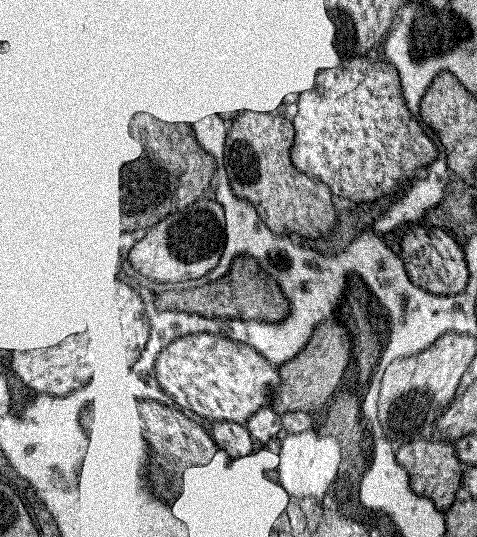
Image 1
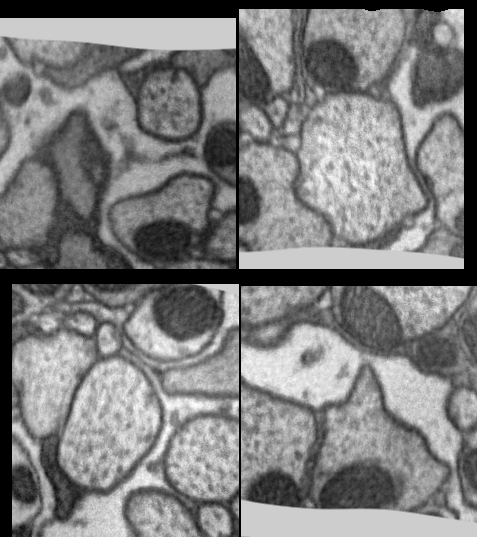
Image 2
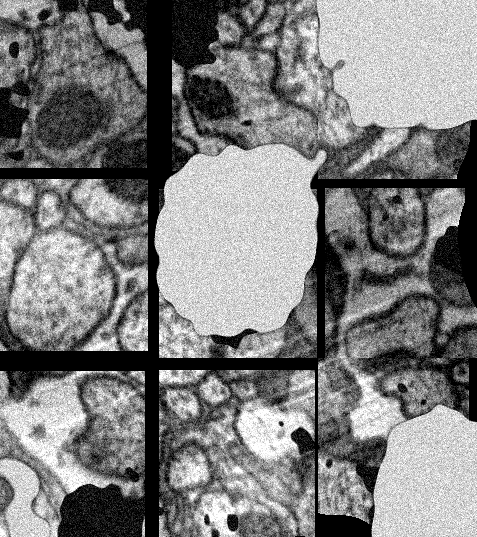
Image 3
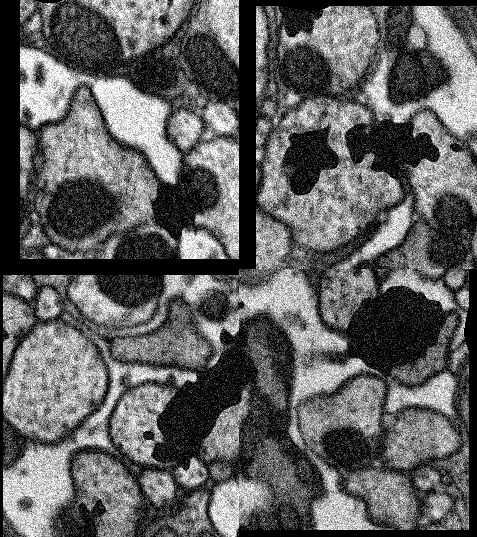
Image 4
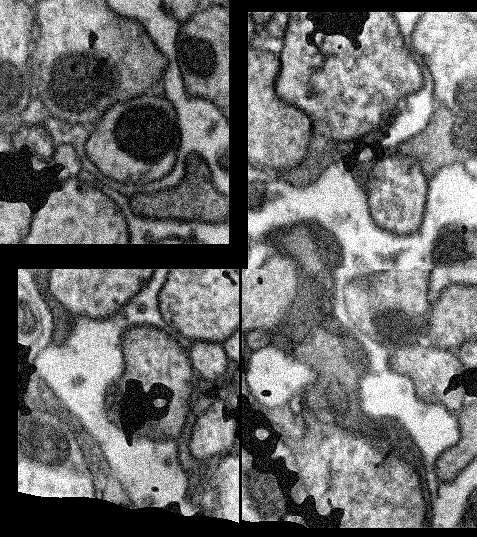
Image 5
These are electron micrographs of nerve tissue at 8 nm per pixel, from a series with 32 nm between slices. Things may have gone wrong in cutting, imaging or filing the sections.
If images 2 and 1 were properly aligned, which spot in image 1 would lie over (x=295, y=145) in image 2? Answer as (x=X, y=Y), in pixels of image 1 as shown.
(x=290, y=112)

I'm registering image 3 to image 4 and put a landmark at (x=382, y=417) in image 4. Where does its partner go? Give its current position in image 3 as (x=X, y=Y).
(x=433, y=337)

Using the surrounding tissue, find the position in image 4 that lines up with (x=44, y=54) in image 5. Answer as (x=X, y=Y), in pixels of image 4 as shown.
(x=45, y=180)

